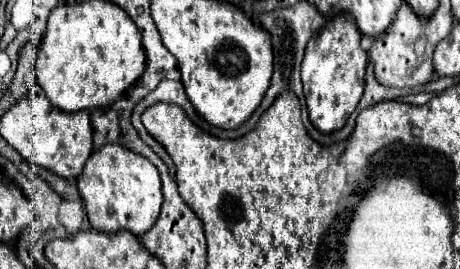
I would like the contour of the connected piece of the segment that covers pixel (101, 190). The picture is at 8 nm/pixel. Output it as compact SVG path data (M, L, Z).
M108 144L92 152L84 172L78 176L78 190L92 228L100 232L128 230L134 236L142 236L156 222L162 204L162 184L156 166L140 154L120 148L120 144Z

